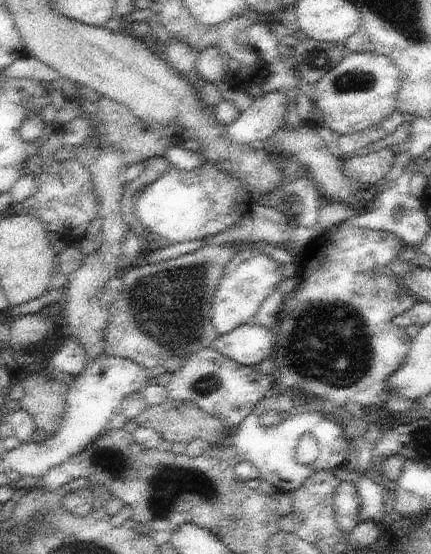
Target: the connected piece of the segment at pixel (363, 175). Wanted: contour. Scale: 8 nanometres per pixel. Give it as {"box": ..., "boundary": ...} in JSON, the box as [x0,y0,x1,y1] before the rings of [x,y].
{"box":[343,147,396,187],"boundary":[[[389,147],[365,156],[354,155],[346,158],[346,162],[343,164],[344,175],[366,187],[371,187],[386,178],[395,159],[396,154]]]}

